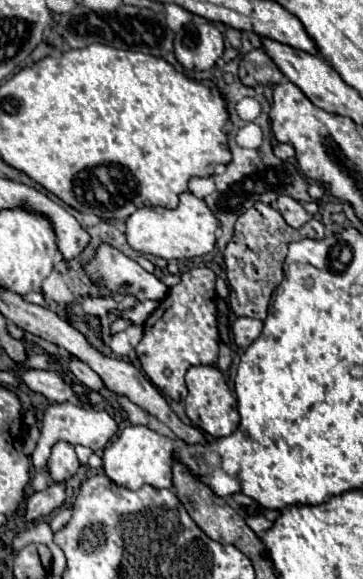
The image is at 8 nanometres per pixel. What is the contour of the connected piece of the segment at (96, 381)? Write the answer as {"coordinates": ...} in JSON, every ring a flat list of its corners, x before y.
{"coordinates":[[68,355,68,369,78,383,84,383,84,387,88,387,92,391,100,391,104,387,104,383,100,383,100,377,84,361,80,361,72,355]]}

